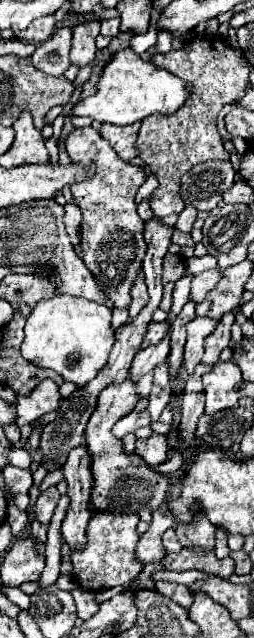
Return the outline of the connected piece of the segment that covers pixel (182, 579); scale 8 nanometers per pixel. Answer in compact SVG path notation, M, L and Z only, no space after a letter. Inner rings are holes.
M189 570L185 572L174 572L174 571L165 571L165 572L154 572L153 580L156 583L159 580L167 580L168 582L175 582L177 584L189 585L195 582L196 580L208 581L214 576L205 574L197 570Z

